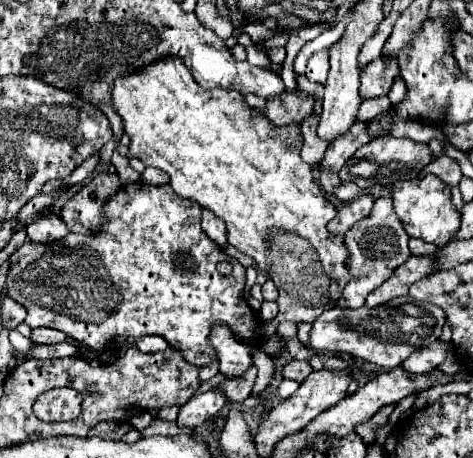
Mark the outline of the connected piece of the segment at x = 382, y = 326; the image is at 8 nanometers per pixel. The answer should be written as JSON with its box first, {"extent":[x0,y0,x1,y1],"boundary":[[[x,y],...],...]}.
{"extent":[310,294,446,370],"boundary":[[[408,294],[394,298],[392,302],[384,302],[376,308],[330,308],[318,316],[312,326],[310,344],[316,350],[330,352],[348,352],[354,358],[362,358],[366,362],[374,362],[386,370],[402,364],[416,348],[424,348],[436,342],[442,334],[446,322],[446,314],[442,308],[430,302],[412,300]]]}

